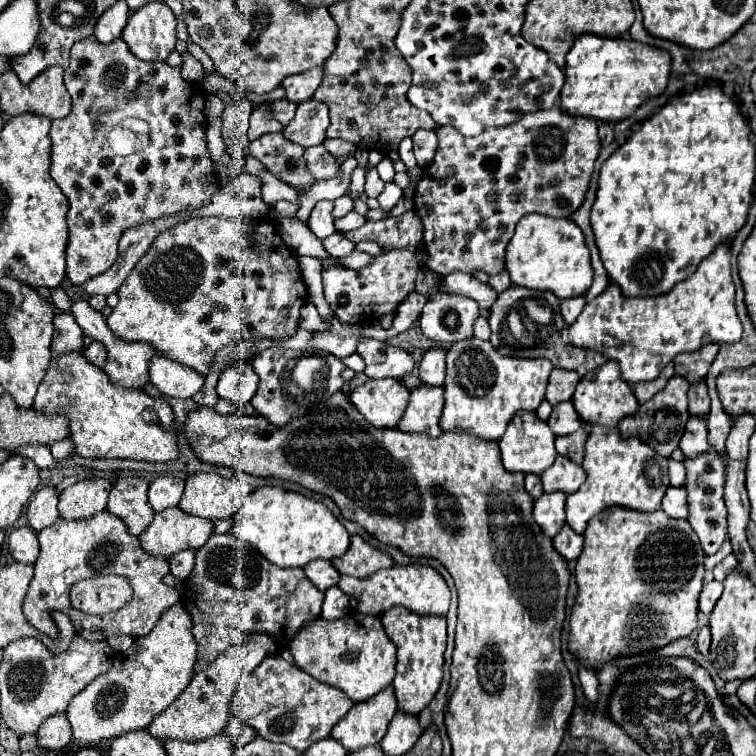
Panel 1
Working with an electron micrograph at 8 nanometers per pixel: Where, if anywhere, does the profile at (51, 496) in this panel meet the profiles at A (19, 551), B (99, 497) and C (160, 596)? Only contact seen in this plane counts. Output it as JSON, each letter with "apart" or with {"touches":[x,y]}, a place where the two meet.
{"A":{"touches":[32,528]},"B":{"touches":[57,505]},"C":{"touches":[49,525]}}

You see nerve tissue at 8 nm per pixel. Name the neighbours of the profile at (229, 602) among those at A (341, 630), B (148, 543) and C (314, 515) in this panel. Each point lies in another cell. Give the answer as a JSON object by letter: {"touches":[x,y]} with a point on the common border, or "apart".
{"A":{"touches":[300,627]},"B":{"touches":[204,542]},"C":{"touches":[261,553]}}

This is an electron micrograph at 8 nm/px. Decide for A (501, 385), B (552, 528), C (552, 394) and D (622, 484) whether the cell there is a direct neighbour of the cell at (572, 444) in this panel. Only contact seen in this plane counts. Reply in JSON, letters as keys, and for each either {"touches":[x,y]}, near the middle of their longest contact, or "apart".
{"A":"apart","B":"apart","C":"apart","D":{"touches":[584,442]}}

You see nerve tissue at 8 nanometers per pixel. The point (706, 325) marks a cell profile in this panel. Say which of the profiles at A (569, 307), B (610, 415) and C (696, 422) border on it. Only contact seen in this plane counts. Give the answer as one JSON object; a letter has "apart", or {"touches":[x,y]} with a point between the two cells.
{"A":{"touches":[579,313]},"B":{"touches":[620,371]},"C":"apart"}

